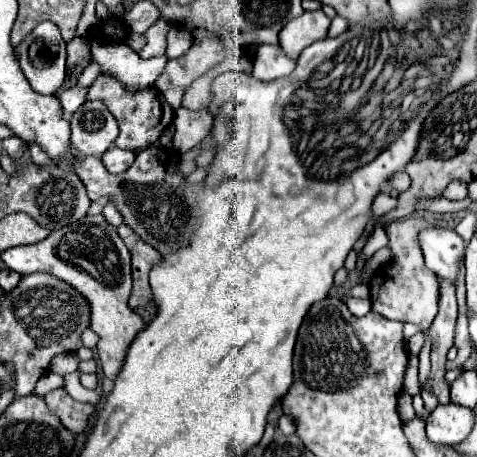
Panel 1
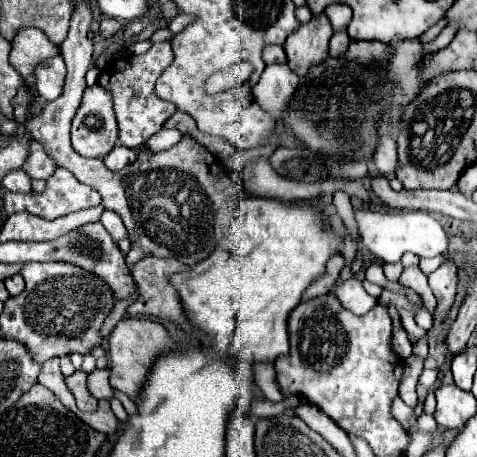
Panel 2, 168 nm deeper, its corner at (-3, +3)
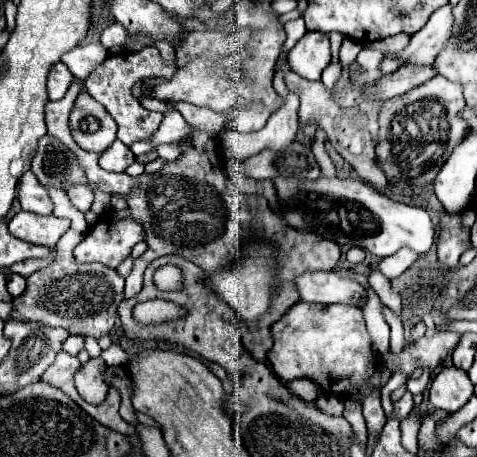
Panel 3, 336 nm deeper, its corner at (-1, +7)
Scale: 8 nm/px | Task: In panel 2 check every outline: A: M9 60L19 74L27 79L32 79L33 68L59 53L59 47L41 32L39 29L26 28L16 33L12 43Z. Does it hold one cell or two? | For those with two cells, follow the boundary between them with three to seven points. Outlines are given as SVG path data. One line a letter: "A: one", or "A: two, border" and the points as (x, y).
A: one

